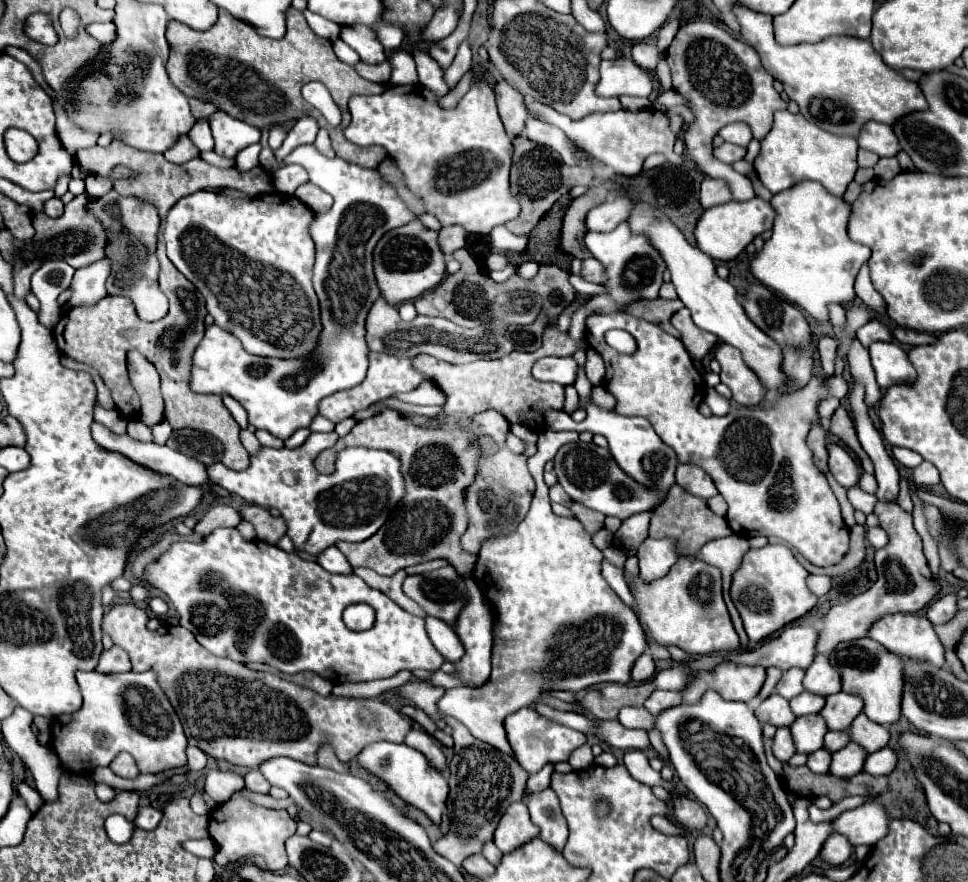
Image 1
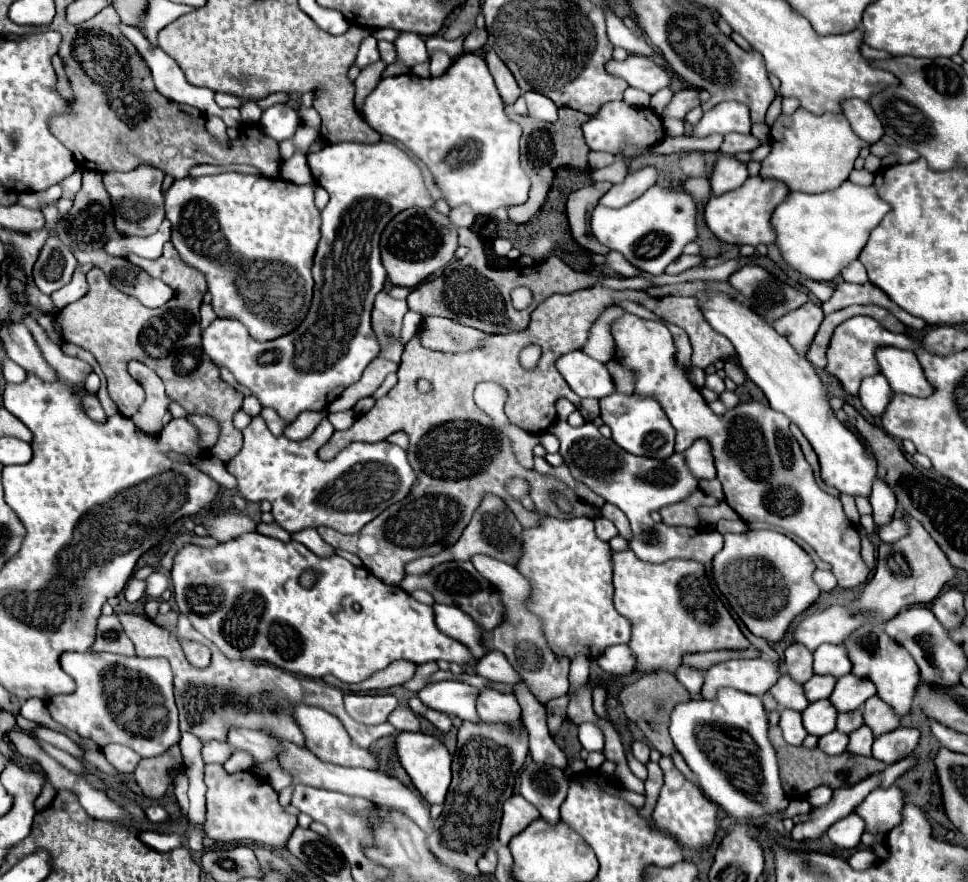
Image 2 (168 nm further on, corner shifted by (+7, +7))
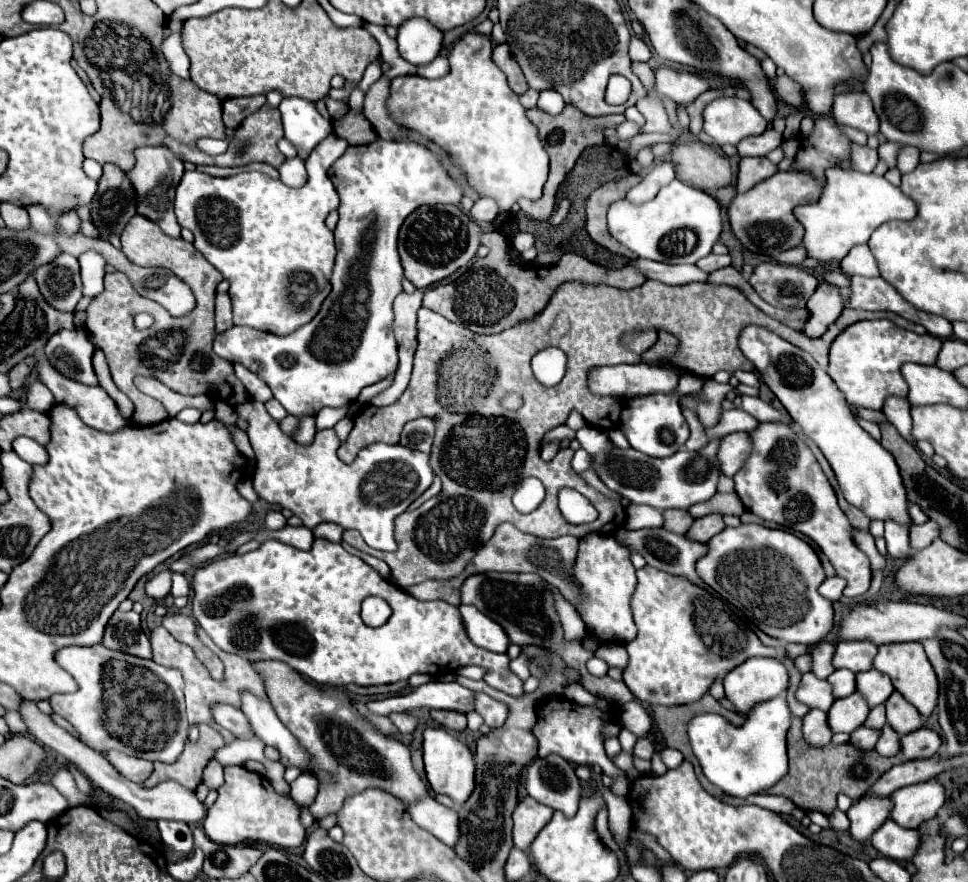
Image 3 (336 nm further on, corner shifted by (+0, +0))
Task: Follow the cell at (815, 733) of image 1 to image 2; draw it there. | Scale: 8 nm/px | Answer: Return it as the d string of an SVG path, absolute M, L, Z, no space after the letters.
M817 700L809 704L807 710L803 710L803 724L809 734L825 736L835 730L837 724L837 708L831 704L831 700Z

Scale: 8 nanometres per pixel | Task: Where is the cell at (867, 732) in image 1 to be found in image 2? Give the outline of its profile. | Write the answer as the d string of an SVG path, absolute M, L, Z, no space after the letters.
M873 696L869 698L863 706L863 716L865 716L865 724L869 728L873 728L873 734L875 736L881 736L885 732L891 732L893 728L899 726L899 716L895 714L895 710L885 704L879 696Z

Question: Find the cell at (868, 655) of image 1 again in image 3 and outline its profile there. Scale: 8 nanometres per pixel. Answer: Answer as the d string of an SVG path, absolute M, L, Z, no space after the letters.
M920 643L878 645L878 653L872 661L872 667L882 671L884 675L888 675L892 679L894 689L900 691L900 695L904 695L904 699L908 699L908 703L912 703L924 719L930 717L930 713L936 707L936 699L938 699L938 681L936 681L936 673L934 673L934 669L932 669Z

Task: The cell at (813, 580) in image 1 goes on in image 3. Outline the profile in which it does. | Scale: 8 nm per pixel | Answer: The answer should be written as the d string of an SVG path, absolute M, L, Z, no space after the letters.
M834 575L834 577L828 577L828 579L820 585L820 595L824 595L824 597L830 599L830 601L840 601L844 587L846 587L846 581L844 581L842 577Z

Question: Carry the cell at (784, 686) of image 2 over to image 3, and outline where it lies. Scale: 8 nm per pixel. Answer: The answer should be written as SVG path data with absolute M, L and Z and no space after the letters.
M812 673L802 675L800 685L796 689L796 699L808 705L810 709L820 709L820 711L828 711L830 705L834 703L832 687L828 685L828 681L818 679Z

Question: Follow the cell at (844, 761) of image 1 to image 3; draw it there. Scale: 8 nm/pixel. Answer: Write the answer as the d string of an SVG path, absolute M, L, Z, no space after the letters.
M884 725L884 727L880 729L880 739L876 741L874 751L876 751L878 755L884 755L884 757L898 755L898 751L900 751L898 739L900 739L900 735L894 733L894 731L890 729L890 725Z

